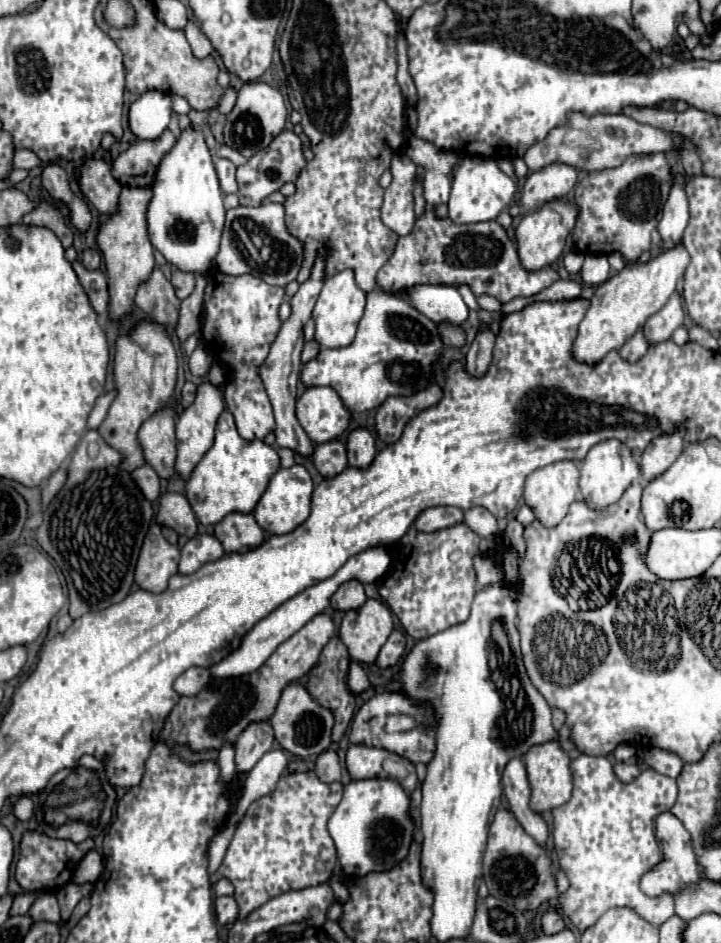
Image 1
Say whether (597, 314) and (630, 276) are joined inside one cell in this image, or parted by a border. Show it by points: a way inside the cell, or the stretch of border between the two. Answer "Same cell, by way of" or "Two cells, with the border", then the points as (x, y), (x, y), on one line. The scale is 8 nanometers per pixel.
Same cell, by way of (605, 313)

